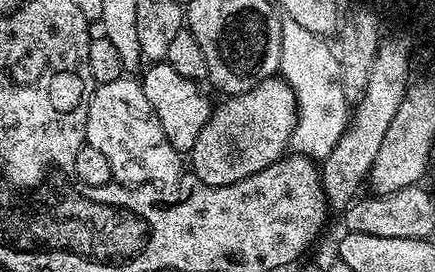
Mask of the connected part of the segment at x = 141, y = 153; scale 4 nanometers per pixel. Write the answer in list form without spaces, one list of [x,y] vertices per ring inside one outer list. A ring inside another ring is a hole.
[[[125,75],[114,79],[114,83],[102,83],[92,90],[92,97],[88,100],[88,114],[84,128],[84,141],[90,147],[98,147],[102,155],[110,162],[113,182],[129,187],[138,185],[172,185],[180,177],[181,154],[174,147],[170,147],[170,139],[166,139],[166,131],[162,131],[162,123],[158,123],[158,115],[154,115],[154,107],[146,99],[146,91],[139,80],[132,75]]]

